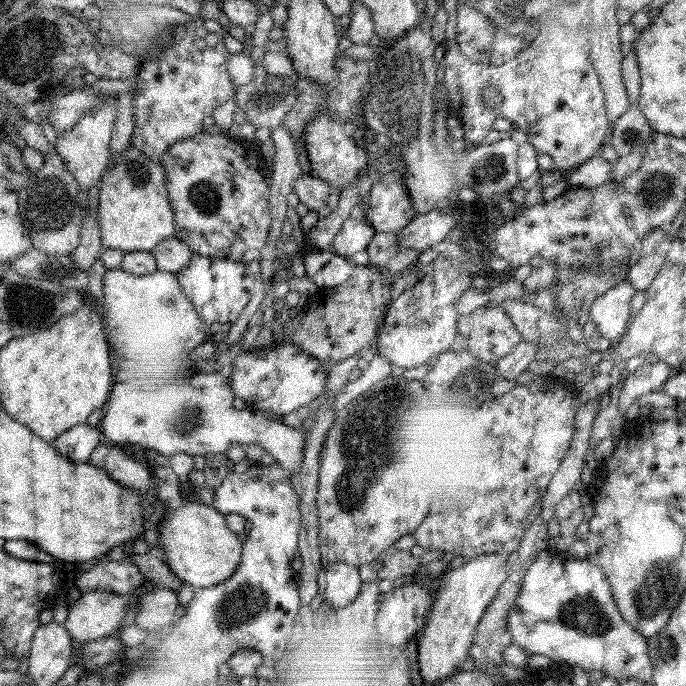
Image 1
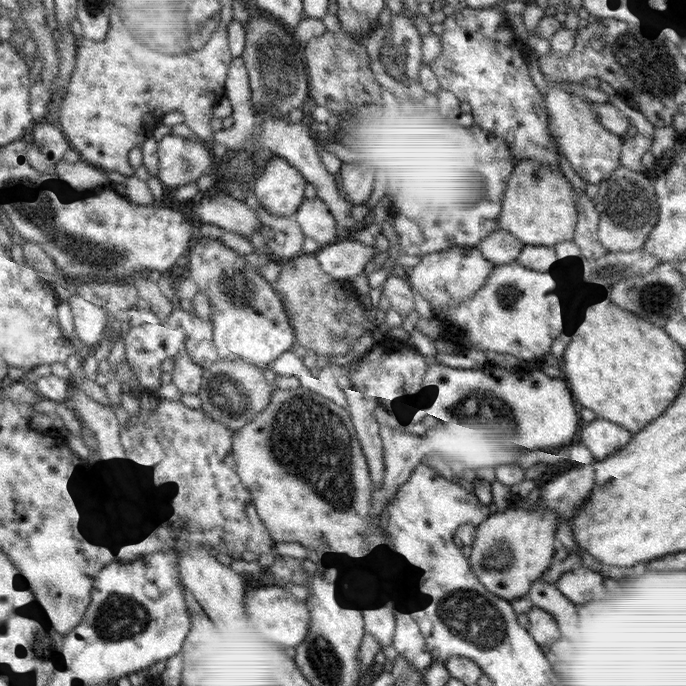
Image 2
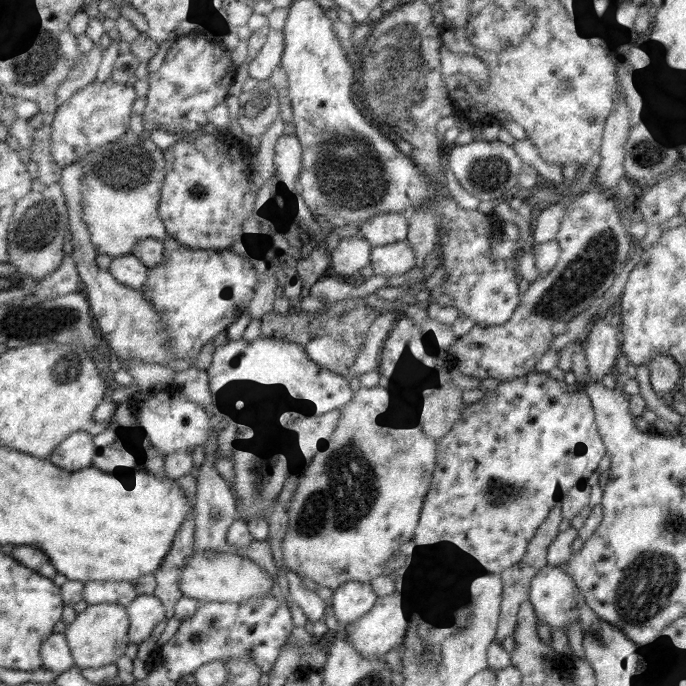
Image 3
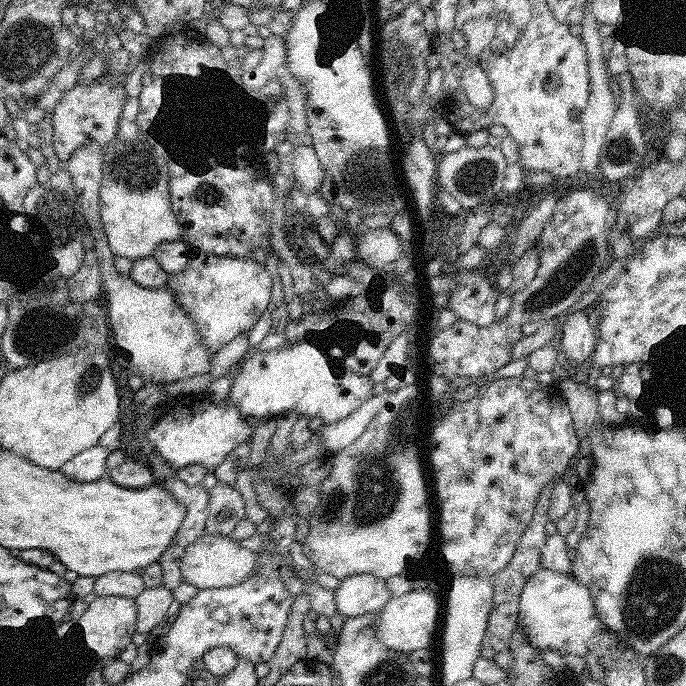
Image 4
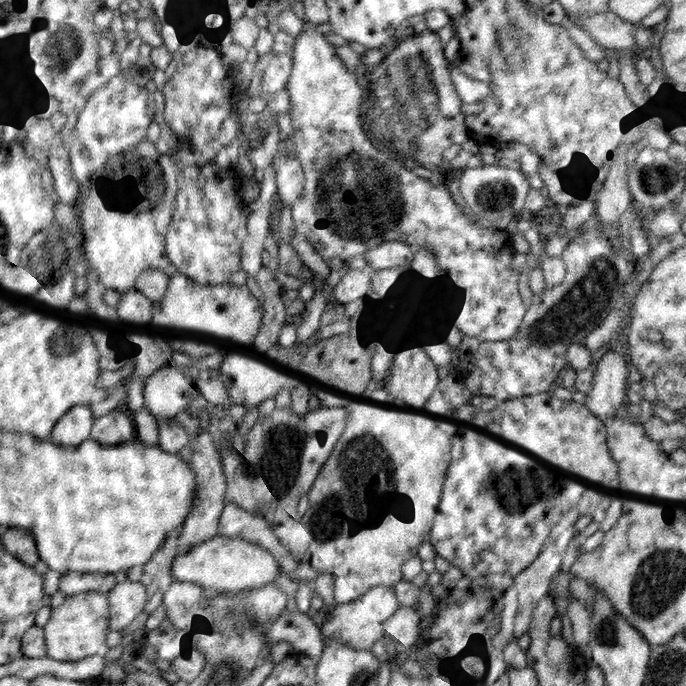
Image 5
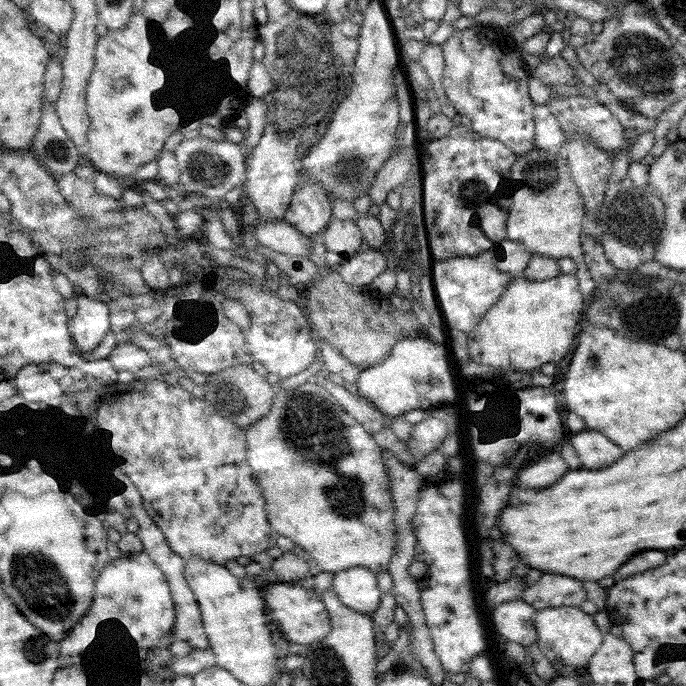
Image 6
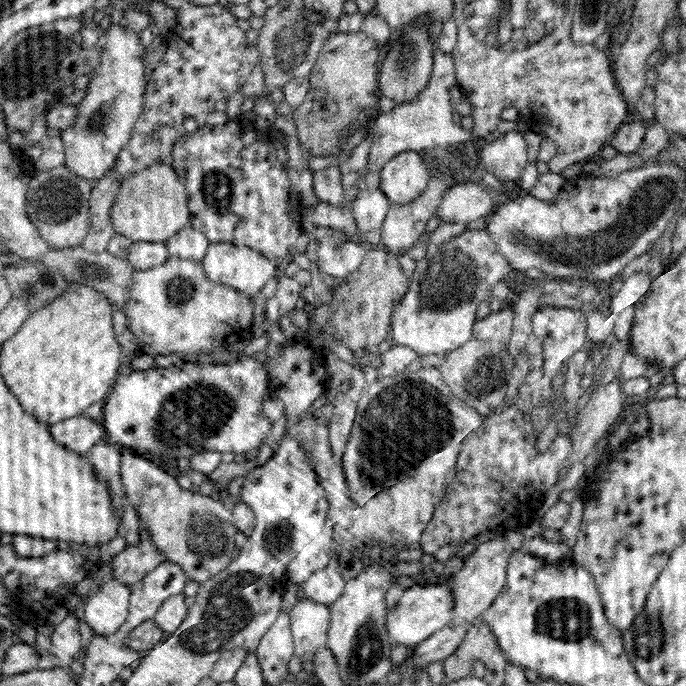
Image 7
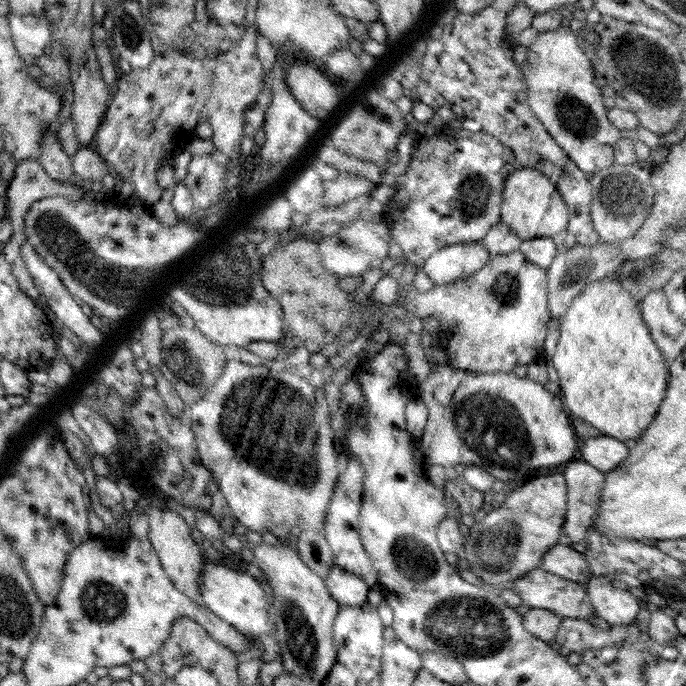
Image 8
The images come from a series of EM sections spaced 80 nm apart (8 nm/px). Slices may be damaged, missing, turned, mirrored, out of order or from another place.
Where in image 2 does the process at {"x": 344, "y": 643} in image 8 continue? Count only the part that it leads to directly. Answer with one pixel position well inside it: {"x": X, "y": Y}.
{"x": 379, "y": 621}

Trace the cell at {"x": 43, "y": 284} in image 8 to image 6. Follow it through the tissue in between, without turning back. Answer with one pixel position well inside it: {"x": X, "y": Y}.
{"x": 91, "y": 324}

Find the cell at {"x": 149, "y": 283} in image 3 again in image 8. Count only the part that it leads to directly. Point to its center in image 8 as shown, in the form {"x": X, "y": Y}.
{"x": 449, "y": 264}

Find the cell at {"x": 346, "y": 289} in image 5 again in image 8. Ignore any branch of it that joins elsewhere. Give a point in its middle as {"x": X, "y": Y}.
{"x": 303, "y": 188}

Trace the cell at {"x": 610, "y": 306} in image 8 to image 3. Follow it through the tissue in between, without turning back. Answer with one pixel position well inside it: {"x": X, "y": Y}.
{"x": 30, "y": 398}

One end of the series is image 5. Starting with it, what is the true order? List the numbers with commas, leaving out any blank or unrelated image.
5, 3, 4, 6, 1, 2, 7, 8

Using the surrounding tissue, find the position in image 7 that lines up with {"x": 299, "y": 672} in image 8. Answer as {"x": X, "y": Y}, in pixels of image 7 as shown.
{"x": 371, "y": 669}

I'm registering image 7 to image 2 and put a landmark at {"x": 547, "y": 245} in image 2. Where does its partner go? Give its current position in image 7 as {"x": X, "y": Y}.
{"x": 136, "y": 242}

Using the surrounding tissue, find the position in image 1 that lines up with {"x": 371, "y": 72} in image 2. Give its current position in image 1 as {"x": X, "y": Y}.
{"x": 301, "y": 94}

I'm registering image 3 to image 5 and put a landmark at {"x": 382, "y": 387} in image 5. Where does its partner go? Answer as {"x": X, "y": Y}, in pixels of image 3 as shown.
{"x": 374, "y": 370}

